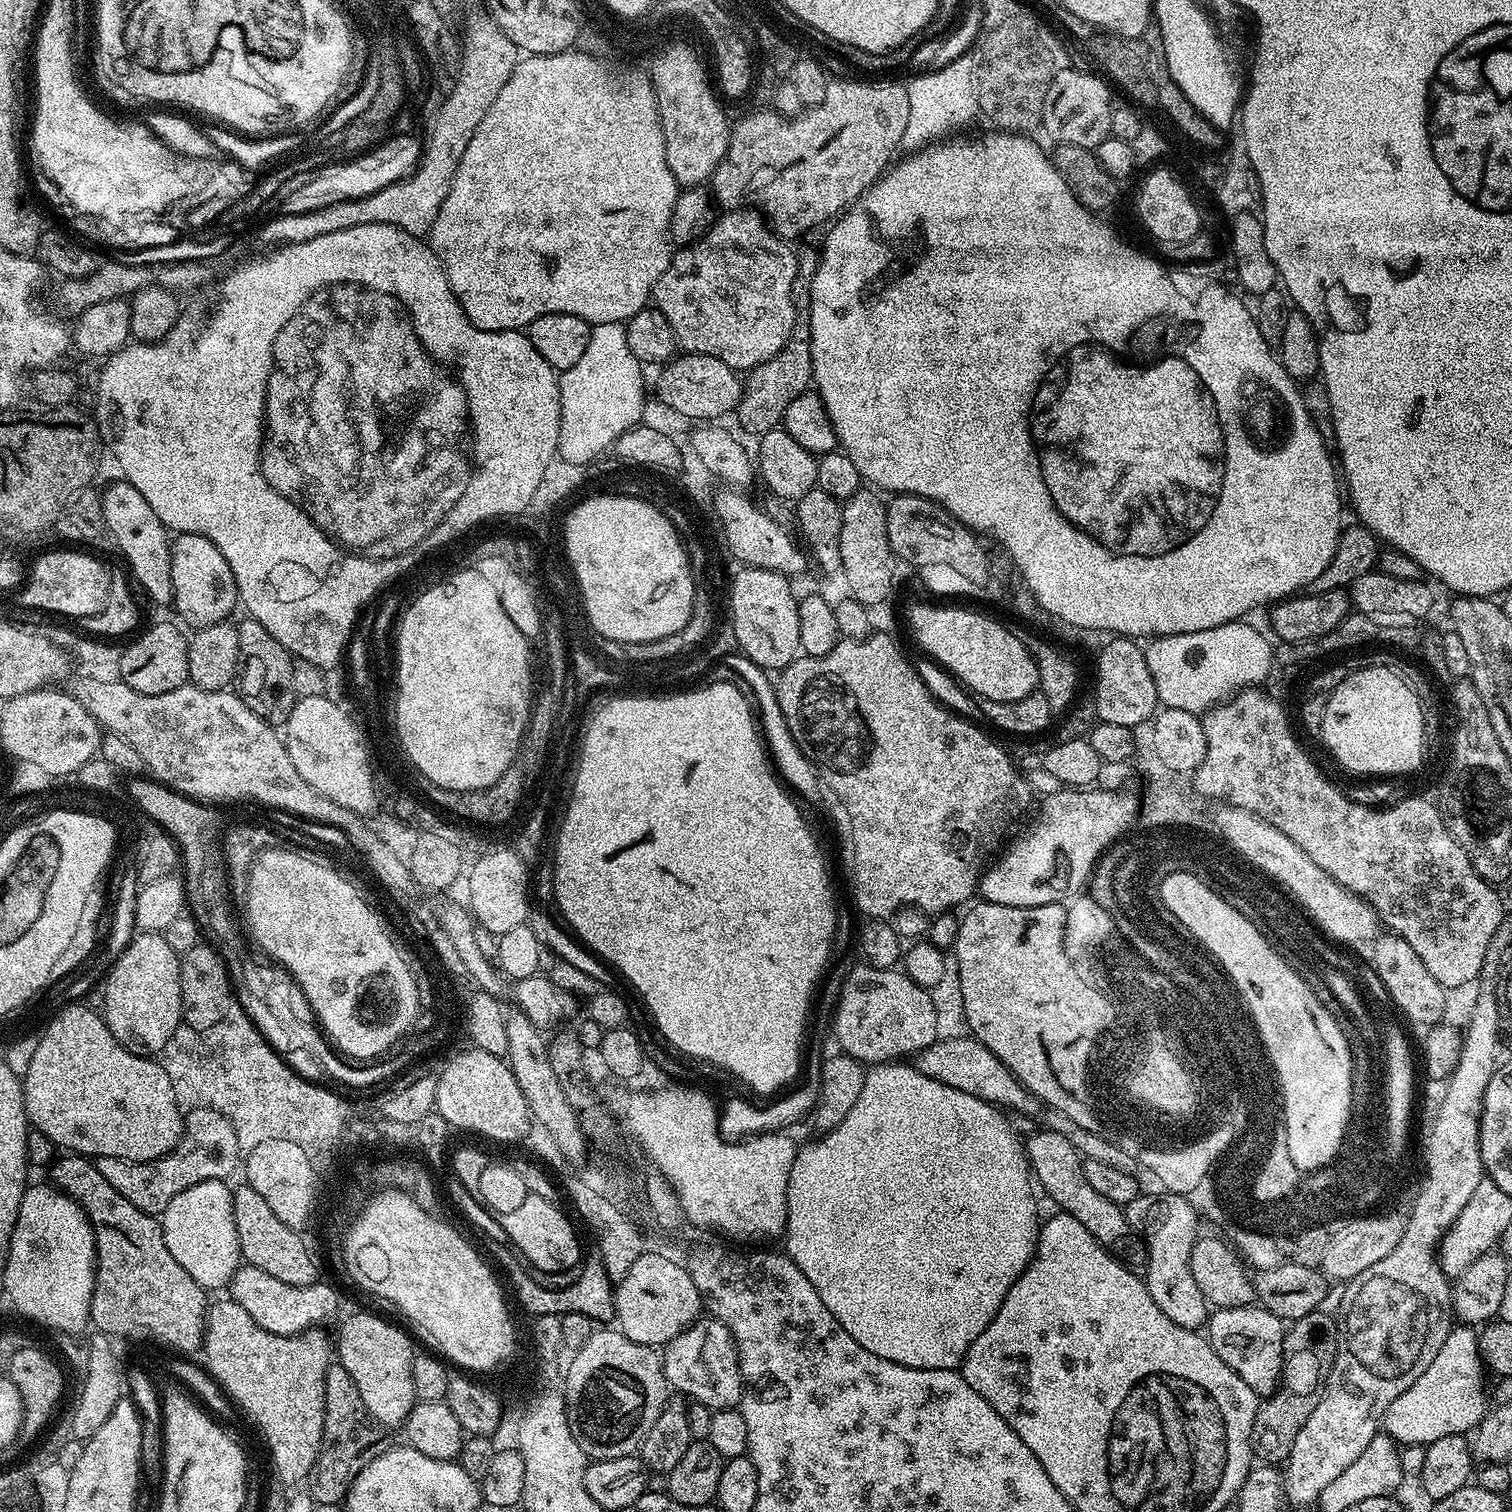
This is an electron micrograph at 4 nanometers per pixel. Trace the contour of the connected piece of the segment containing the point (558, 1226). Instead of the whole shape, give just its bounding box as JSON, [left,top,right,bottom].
[498,1194,581,1272]

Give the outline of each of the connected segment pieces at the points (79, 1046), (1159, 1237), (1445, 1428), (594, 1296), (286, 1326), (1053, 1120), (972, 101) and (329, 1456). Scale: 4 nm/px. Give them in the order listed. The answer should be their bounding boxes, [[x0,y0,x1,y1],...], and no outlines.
[[22,1002,184,1162],[1123,1194,1210,1330],[1382,1326,1486,1446],[512,1250,616,1321],[226,1263,340,1336],[914,1038,1137,1173],[900,57,980,154],[306,1363,390,1504]]

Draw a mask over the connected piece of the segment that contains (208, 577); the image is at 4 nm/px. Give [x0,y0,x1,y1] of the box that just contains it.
[170,532,238,626]

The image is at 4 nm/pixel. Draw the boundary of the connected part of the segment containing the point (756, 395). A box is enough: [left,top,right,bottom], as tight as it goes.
[738,251,818,434]

